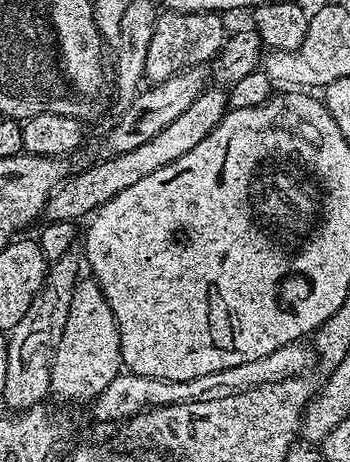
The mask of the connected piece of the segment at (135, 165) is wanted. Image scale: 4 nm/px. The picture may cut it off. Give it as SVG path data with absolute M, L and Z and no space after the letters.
M217 86L208 87L197 98L197 102L193 102L193 106L185 110L185 114L169 122L169 126L165 126L161 134L153 134L153 138L137 146L137 150L129 150L125 154L116 156L108 155L107 160L101 161L100 164L95 164L92 168L77 173L76 176L75 173L68 175L67 179L49 194L45 209L46 219L51 222L56 220L79 222L82 216L90 217L98 212L102 204L121 194L121 190L141 182L141 178L153 174L153 170L161 170L161 166L169 166L169 162L181 158L181 154L189 154L189 150L197 146L197 142L201 142L223 121L228 111L227 92Z

